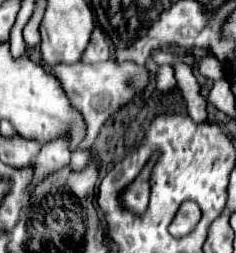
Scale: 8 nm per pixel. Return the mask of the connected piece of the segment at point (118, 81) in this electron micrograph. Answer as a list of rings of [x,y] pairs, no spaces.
[[[105,61],[101,65],[87,65],[87,63],[77,63],[77,65],[55,65],[53,67],[53,75],[61,81],[71,105],[75,109],[81,111],[81,115],[85,117],[87,123],[87,137],[81,143],[79,151],[71,155],[71,171],[81,171],[87,163],[89,163],[89,153],[87,149],[91,149],[95,137],[99,135],[101,125],[113,115],[117,113],[121,107],[129,105],[137,95],[141,95],[149,83],[149,69],[147,67],[139,67],[137,63],[117,63],[117,61]]]

